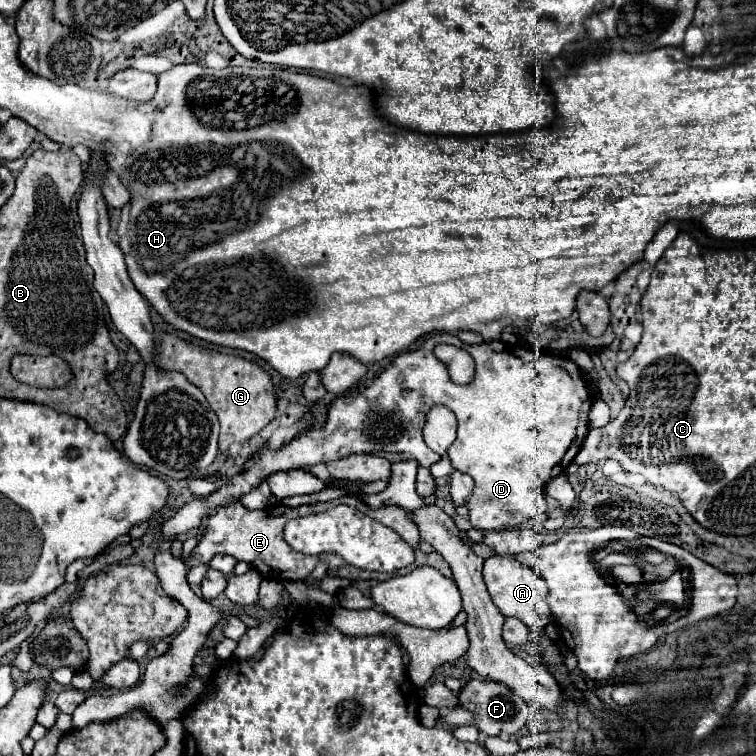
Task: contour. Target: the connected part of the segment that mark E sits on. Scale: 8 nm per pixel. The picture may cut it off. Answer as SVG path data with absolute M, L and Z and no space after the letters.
M227 501L223 507L211 511L207 515L205 533L203 533L199 545L185 557L185 565L187 567L205 565L205 563L211 561L213 555L223 553L223 555L233 555L237 561L249 563L265 579L305 581L309 577L309 573L315 569L317 561L325 559L329 563L329 573L339 575L339 577L361 579L361 573L359 573L361 569L351 569L351 567L343 565L343 561L339 563L339 559L335 559L331 563L331 557L307 557L307 555L301 555L301 553L293 553L293 549L285 541L281 541L281 531L287 525L287 521L301 517L301 515L305 517L305 515L311 515L311 513L321 513L321 511L327 511L329 507L333 507L331 501L315 503L315 505L301 505L301 507L295 507L295 509L279 503L279 505L269 505L267 509L261 509L261 511L249 511L237 501Z

